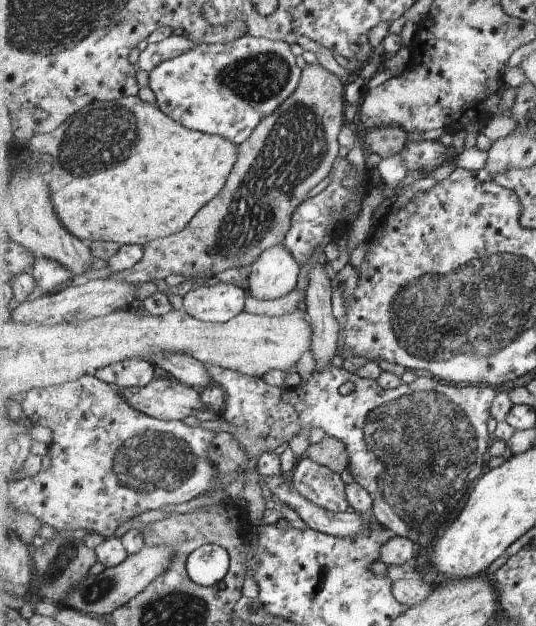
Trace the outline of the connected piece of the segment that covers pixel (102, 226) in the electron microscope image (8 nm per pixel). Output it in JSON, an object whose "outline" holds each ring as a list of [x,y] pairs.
{"outline":[[[138,96],[122,97],[118,101],[96,101],[96,103],[88,105],[88,107],[84,107],[84,109],[75,111],[72,117],[68,117],[67,121],[64,121],[57,130],[33,136],[29,140],[29,146],[34,153],[50,155],[54,161],[58,161],[66,169],[66,171],[60,171],[60,175],[56,179],[50,179],[49,177],[49,185],[56,213],[60,217],[60,222],[68,231],[88,243],[106,241],[120,243],[122,246],[137,244],[144,247],[152,241],[171,237],[187,229],[194,217],[200,213],[200,210],[223,192],[232,175],[232,171],[234,171],[240,159],[240,146],[236,145],[236,143],[232,143],[232,141],[228,141],[228,139],[224,139],[220,135],[203,134],[201,131],[190,129],[176,121],[176,119],[172,119],[167,113],[164,113],[164,110],[160,109],[160,105],[157,102],[147,103]]]}

